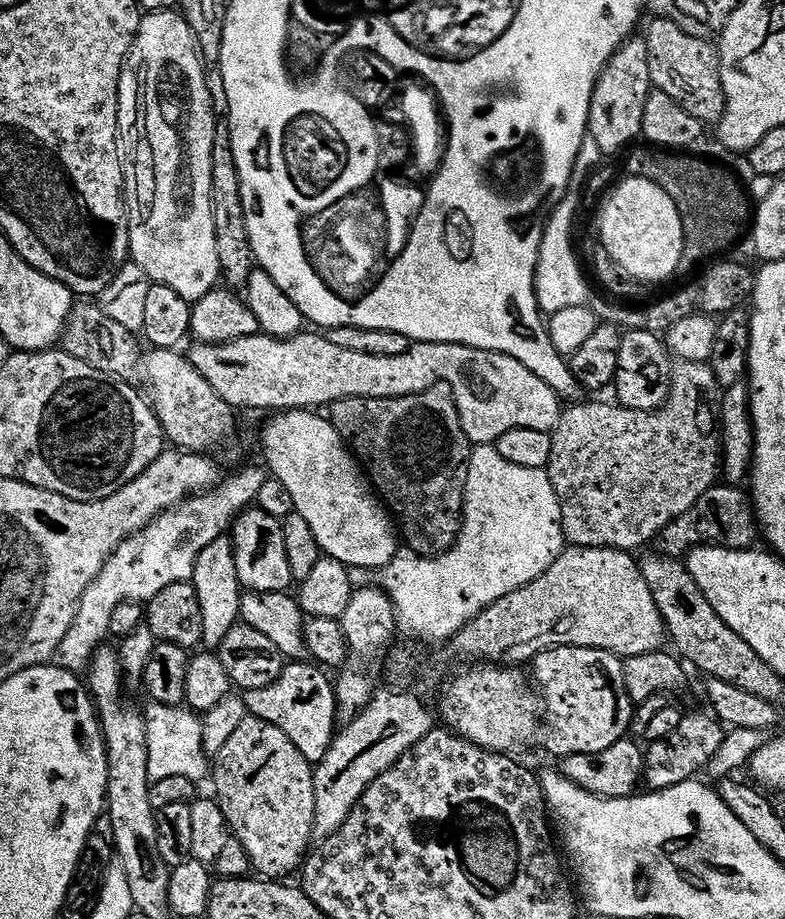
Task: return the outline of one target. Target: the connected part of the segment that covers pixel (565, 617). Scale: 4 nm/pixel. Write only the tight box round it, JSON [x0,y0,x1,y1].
[456,546,666,666]

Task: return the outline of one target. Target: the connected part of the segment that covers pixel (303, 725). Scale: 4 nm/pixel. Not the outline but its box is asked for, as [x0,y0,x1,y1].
[242,662,338,762]

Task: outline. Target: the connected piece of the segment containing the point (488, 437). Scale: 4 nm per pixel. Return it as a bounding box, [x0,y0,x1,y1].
[450,354,562,445]

